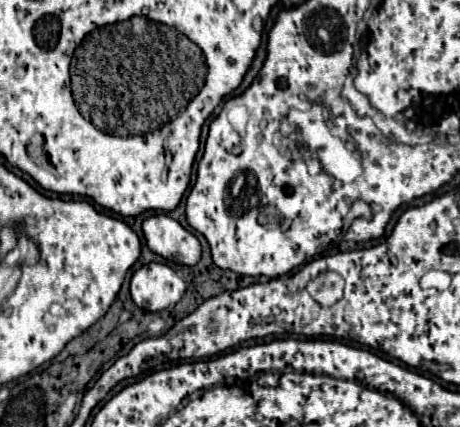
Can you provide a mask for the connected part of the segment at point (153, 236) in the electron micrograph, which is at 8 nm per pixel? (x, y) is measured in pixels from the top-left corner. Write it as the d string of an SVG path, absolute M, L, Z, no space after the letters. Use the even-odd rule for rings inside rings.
M152 215L142 223L146 245L152 253L180 265L196 265L200 261L200 241L178 221L166 215Z

